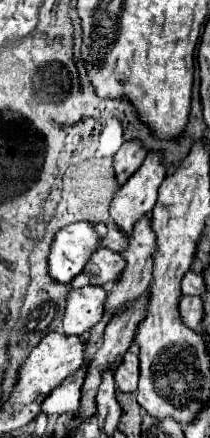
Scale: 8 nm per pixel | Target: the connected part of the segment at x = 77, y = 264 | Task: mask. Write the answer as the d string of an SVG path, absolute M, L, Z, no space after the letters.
M75 222L61 228L55 234L47 256L49 276L57 284L69 284L97 250L99 240L101 236L89 222Z

